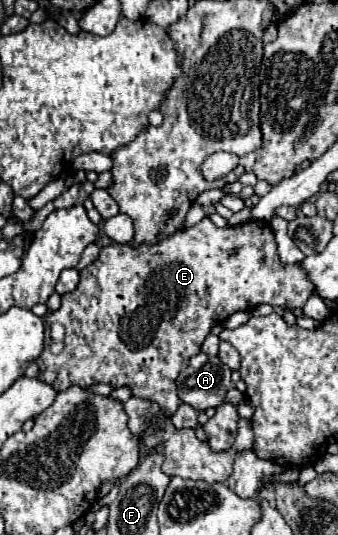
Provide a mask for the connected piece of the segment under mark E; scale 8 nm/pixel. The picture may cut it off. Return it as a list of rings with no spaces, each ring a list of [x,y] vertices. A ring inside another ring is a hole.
[[[203,218],[199,224],[195,224],[193,228],[187,228],[187,230],[177,230],[171,238],[167,240],[161,240],[161,242],[155,242],[155,244],[111,244],[107,248],[101,250],[99,258],[89,264],[85,270],[81,270],[81,282],[77,286],[75,292],[71,294],[65,294],[61,296],[61,308],[57,312],[49,312],[47,318],[45,318],[45,348],[41,352],[41,356],[35,360],[37,366],[39,366],[39,378],[53,386],[57,392],[63,392],[67,390],[69,386],[79,386],[79,388],[89,388],[91,384],[99,384],[99,382],[105,382],[105,384],[111,384],[113,388],[123,388],[127,386],[133,396],[139,396],[139,398],[147,398],[147,400],[153,400],[157,402],[159,406],[163,406],[167,410],[167,414],[173,414],[183,402],[181,398],[177,396],[177,386],[175,386],[175,380],[179,376],[179,372],[189,364],[189,358],[193,358],[195,354],[199,354],[199,346],[201,342],[205,340],[205,336],[211,332],[211,328],[215,324],[221,324],[225,322],[233,312],[239,312],[239,310],[247,310],[251,312],[253,308],[257,308],[259,304],[271,304],[271,306],[281,306],[281,308],[303,308],[307,298],[313,294],[313,286],[311,282],[307,282],[307,278],[303,278],[303,270],[299,270],[297,264],[293,266],[283,266],[279,256],[277,256],[277,244],[275,244],[275,236],[273,236],[273,230],[267,222],[245,222],[245,224],[239,224],[239,226],[231,226],[231,228],[217,228],[209,218]],[[231,248],[237,248],[237,256],[231,256],[229,250]],[[51,324],[63,324],[65,326],[65,340],[63,340],[63,350],[59,354],[53,354],[49,350],[49,344],[51,344]],[[83,346],[89,346],[89,354],[81,354],[79,348]]]

